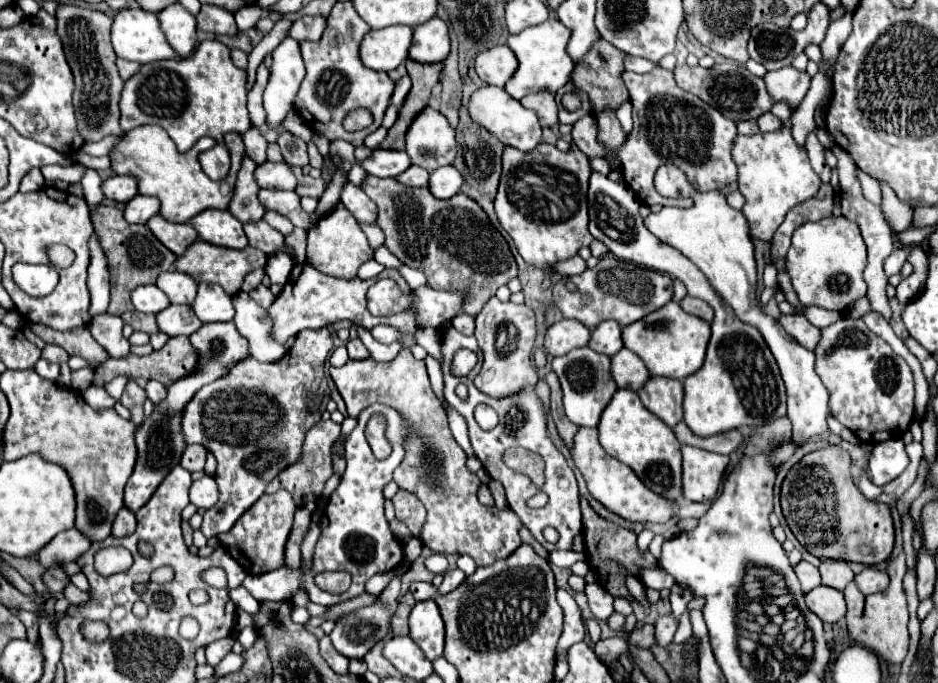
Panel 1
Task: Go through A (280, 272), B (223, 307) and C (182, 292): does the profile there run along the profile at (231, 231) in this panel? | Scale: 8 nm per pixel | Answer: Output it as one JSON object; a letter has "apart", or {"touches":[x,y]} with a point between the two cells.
{"A":"apart","B":"apart","C":"apart"}

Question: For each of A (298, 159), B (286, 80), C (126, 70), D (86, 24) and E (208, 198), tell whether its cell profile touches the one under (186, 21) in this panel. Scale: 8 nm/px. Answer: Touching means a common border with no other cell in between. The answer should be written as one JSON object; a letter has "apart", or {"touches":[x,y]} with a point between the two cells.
{"A":"apart","B":"apart","C":"apart","D":"apart","E":"apart"}

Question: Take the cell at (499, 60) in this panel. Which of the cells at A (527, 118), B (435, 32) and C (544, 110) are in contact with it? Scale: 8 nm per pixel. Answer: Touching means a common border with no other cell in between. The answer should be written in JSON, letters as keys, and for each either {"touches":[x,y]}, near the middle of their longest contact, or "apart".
{"A":{"touches":[495,85]},"B":"apart","C":"apart"}

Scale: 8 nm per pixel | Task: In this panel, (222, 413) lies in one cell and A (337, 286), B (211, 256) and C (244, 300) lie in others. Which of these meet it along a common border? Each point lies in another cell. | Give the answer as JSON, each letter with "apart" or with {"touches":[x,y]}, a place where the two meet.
{"A":{"touches":[311,329]},"B":"apart","C":{"touches":[267,362]}}

